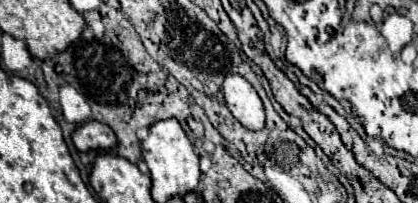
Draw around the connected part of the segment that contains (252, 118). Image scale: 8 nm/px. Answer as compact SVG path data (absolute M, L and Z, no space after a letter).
M227 75L223 79L223 97L233 117L247 129L259 131L265 127L265 111L257 91L241 75Z

